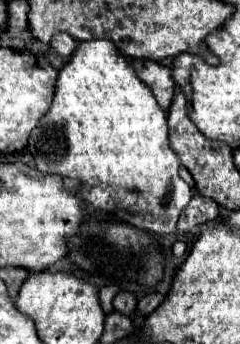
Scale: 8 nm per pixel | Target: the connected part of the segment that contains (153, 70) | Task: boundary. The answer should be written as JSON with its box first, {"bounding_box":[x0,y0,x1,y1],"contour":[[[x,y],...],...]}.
{"bounding_box":[133,60,175,110],"contour":[[[133,60],[133,68],[141,78],[141,82],[145,82],[151,88],[159,106],[163,106],[163,110],[169,110],[175,94],[175,82],[171,78],[171,70],[153,60]]]}

